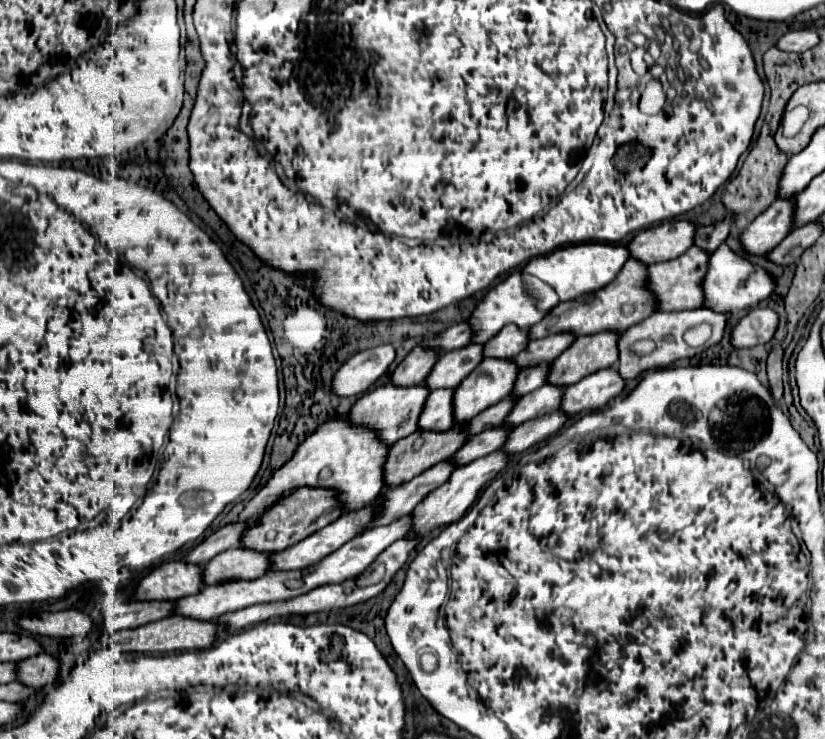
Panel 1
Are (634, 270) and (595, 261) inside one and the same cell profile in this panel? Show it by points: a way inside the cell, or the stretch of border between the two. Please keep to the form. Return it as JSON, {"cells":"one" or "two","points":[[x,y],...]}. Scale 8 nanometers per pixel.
{"cells":"two","points":[[578,297],[589,292],[596,292],[610,284],[630,257]]}

